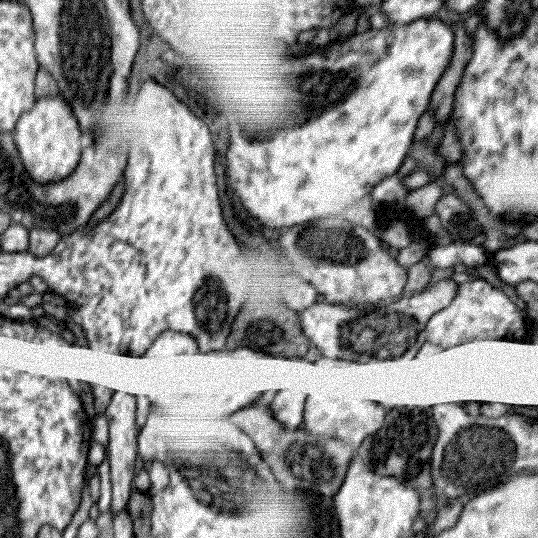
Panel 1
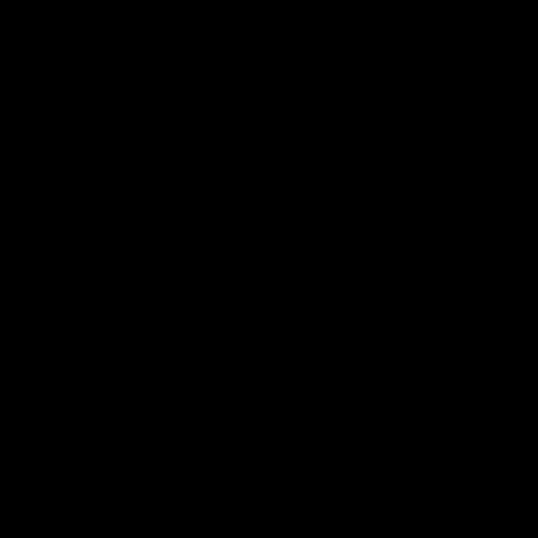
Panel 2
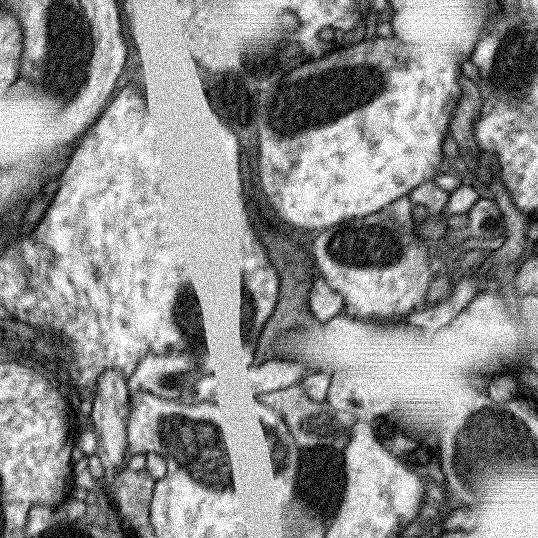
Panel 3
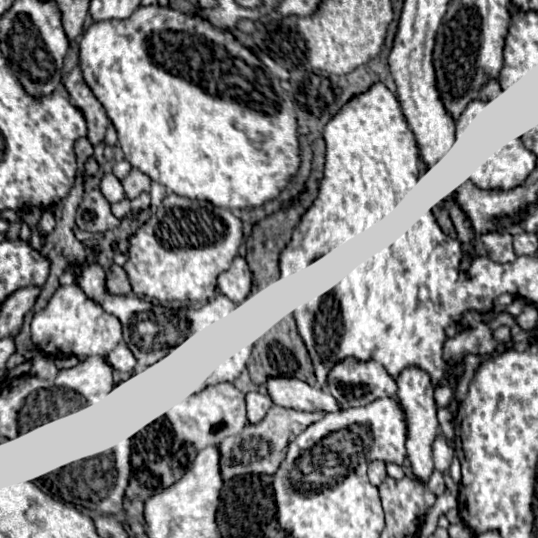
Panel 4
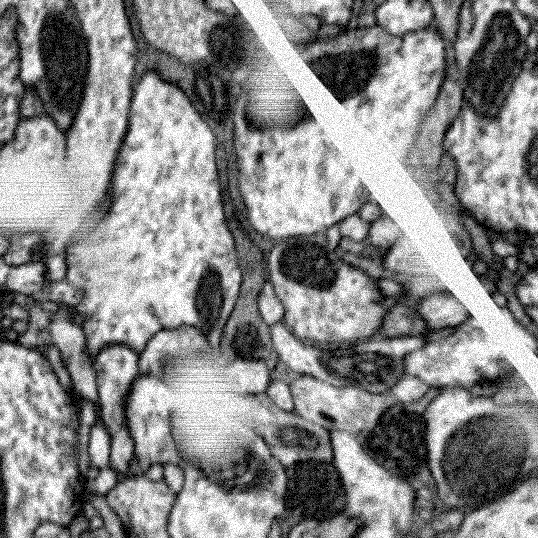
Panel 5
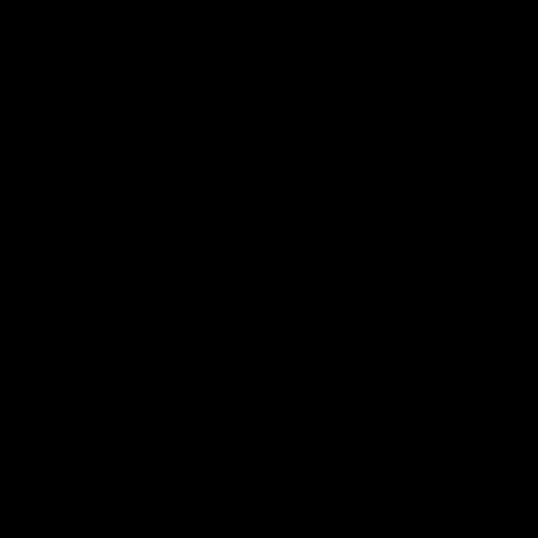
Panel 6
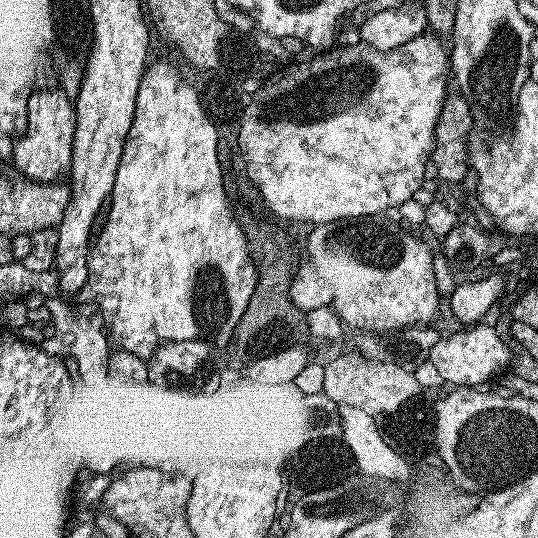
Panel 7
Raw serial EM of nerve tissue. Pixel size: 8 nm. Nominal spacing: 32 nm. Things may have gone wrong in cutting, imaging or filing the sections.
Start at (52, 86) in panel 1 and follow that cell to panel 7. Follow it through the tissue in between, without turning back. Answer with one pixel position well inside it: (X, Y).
(46, 75)

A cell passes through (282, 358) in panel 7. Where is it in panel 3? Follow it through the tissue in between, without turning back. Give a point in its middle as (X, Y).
(279, 373)

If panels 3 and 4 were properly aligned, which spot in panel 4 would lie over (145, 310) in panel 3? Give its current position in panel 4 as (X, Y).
(368, 317)

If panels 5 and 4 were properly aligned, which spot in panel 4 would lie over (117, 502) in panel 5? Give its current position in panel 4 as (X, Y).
(426, 502)

